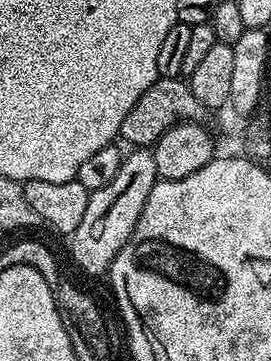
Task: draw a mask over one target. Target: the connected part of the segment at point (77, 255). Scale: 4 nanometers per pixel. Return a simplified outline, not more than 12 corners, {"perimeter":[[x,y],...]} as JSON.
{"perimeter":[[132,148],[106,188],[89,193],[72,258],[107,275],[159,178]]}

